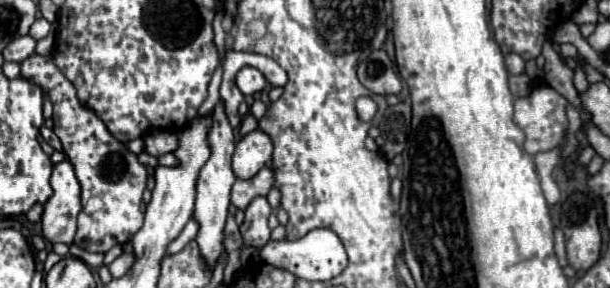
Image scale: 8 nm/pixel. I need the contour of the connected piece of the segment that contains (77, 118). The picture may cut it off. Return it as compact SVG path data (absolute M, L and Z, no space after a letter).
M32 55L22 63L22 77L30 83L42 85L54 103L54 133L62 141L62 149L68 161L74 165L76 177L82 185L82 207L86 207L90 197L102 199L102 209L96 213L78 215L78 231L74 243L86 251L106 253L114 245L128 241L144 221L142 213L142 193L146 189L146 167L138 161L134 153L126 149L124 143L116 141L106 125L96 117L94 111L80 105L74 85L60 73L52 57Z

